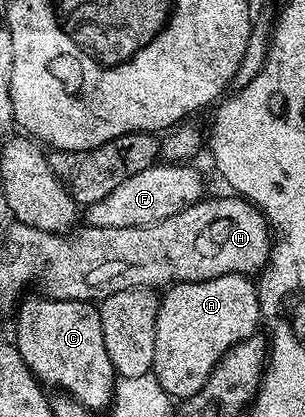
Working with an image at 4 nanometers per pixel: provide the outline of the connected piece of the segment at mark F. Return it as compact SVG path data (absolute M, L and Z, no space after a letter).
M158 162L139 174L131 174L103 202L88 205L83 212L83 220L91 228L126 228L127 226L147 226L163 222L163 218L179 214L192 204L198 204L206 195L205 180L201 172L189 162Z

